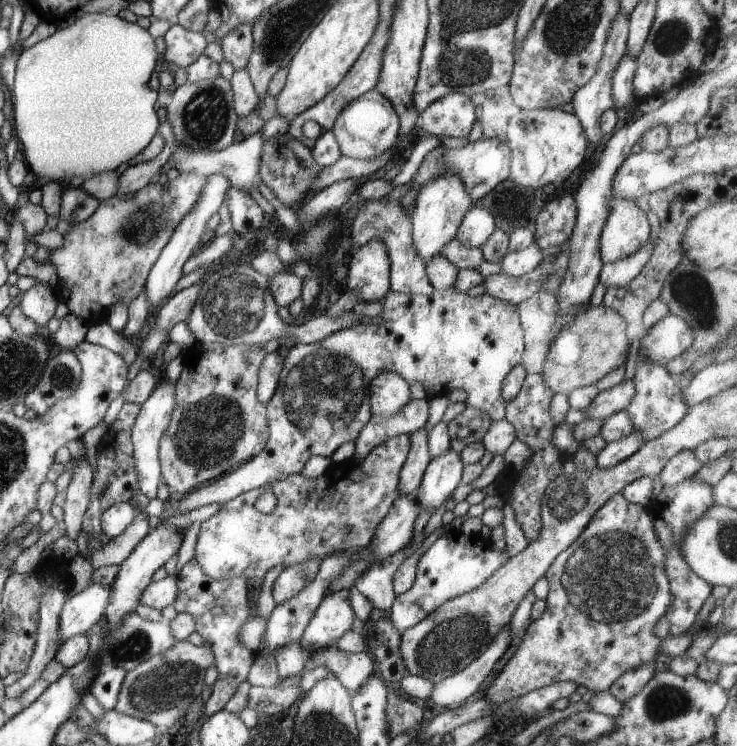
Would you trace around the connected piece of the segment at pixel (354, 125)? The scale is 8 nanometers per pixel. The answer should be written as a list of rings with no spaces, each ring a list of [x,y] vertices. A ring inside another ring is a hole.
[[[374,88],[355,97],[335,119],[332,133],[340,154],[354,159],[375,158],[395,144],[398,136],[398,116],[394,106]]]

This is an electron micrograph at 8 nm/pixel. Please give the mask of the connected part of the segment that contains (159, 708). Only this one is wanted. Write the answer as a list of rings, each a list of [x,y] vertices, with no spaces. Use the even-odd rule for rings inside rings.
[[[187,639],[180,640],[124,674],[113,710],[150,722],[161,729],[169,728],[203,690],[205,669],[213,662],[209,645],[197,647]]]

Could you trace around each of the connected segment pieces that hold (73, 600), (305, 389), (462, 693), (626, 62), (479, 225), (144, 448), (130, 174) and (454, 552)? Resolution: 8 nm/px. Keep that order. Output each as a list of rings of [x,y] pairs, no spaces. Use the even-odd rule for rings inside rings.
[[[93,582],[81,592],[65,599],[59,615],[58,631],[60,634],[60,642],[58,643],[58,646],[70,636],[83,635],[91,625],[104,616],[104,610],[108,603],[108,594],[110,593],[110,586],[111,585]]]
[[[453,287],[434,290],[428,295],[392,291],[383,296],[382,304],[384,310],[379,326],[357,323],[354,327],[335,331],[320,341],[285,347],[277,388],[264,404],[268,437],[263,448],[209,485],[199,486],[184,496],[170,495],[164,509],[159,511],[159,520],[211,502],[221,505],[245,491],[271,485],[277,479],[299,473],[303,464],[313,455],[331,456],[340,444],[355,440],[361,427],[370,419],[370,380],[383,371],[401,375],[409,385],[411,399],[429,400],[433,396],[445,395],[453,388],[462,388],[467,395],[464,400],[466,407],[483,410],[491,422],[504,418],[507,402],[500,391],[503,378],[521,360],[524,349],[524,334],[517,305],[494,299],[488,294],[471,298]]]
[[[504,624],[493,636],[489,646],[473,662],[459,672],[436,682],[428,698],[437,706],[443,706],[446,709],[454,709],[461,705],[477,690],[489,675],[493,664],[509,648],[510,637],[510,626]]]
[[[624,53],[612,74],[610,93],[614,100],[613,108],[623,108],[627,102],[635,99],[632,91],[632,78],[635,69],[636,60],[634,56]]]
[[[473,204],[463,215],[454,237],[463,246],[480,247],[495,229],[494,218],[489,211]]]
[[[161,379],[153,387],[149,396],[140,404],[139,412],[135,417],[130,432],[138,490],[148,499],[156,498],[157,484],[160,483],[160,462],[157,447],[161,435],[169,424],[175,406],[174,390],[175,383],[170,382],[169,379]]]
[[[167,121],[160,123],[158,132],[164,137],[164,145],[161,152],[152,159],[127,167],[119,175],[116,188],[117,196],[123,196],[127,192],[134,192],[143,188],[149,182],[154,181],[161,171],[160,168],[168,160],[173,150],[174,136],[172,135],[171,125]]]
[[[449,530],[445,535],[431,538],[418,558],[412,585],[403,594],[394,595],[388,610],[389,620],[397,632],[402,633],[421,622],[446,600],[477,588],[507,559],[505,552],[491,549],[489,539],[483,539],[479,534],[466,535],[459,530]]]

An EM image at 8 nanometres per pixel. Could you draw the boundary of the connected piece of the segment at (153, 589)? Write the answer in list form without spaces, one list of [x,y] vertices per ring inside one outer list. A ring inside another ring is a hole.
[[[162,566],[157,568],[151,577],[151,582],[140,592],[138,603],[160,610],[175,600],[178,591],[177,583],[166,575]]]

